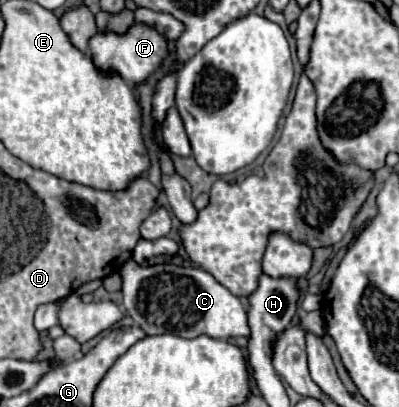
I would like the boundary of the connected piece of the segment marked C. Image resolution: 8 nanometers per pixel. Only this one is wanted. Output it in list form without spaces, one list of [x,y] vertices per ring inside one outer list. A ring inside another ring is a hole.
[[[132,258],[120,268],[122,276],[122,294],[124,294],[124,306],[128,316],[136,320],[136,324],[146,334],[176,334],[182,338],[196,338],[196,336],[212,336],[212,338],[248,338],[248,314],[242,306],[242,302],[222,284],[218,284],[208,272],[202,268],[184,268],[174,264],[160,264],[160,266],[140,266]]]

